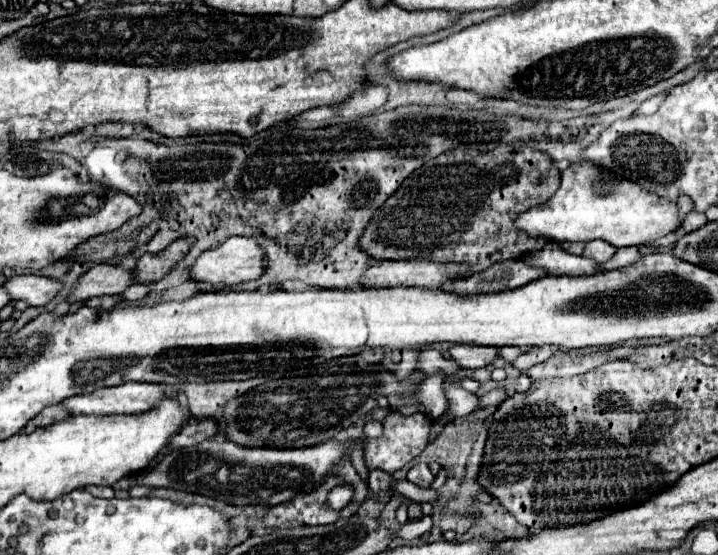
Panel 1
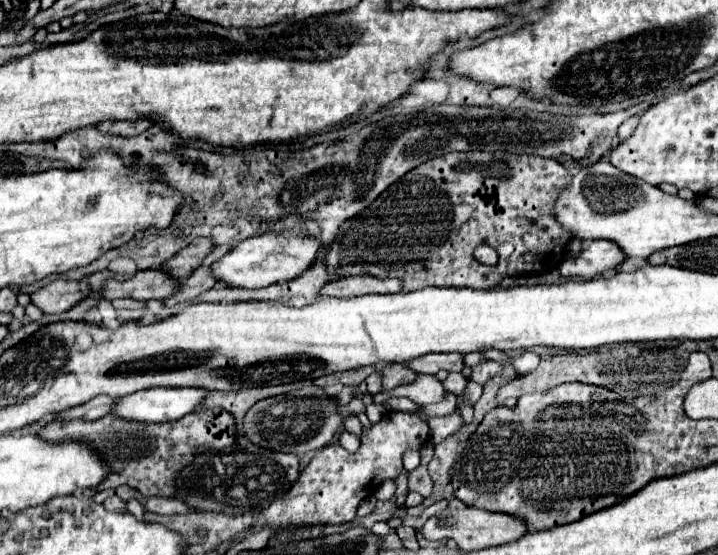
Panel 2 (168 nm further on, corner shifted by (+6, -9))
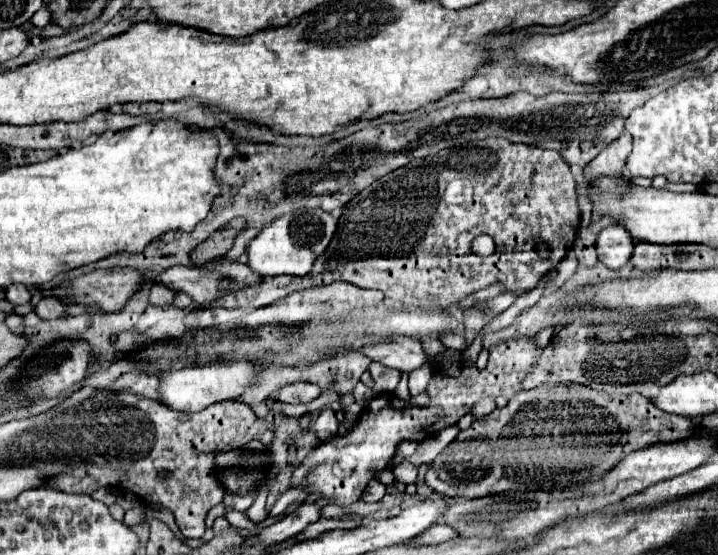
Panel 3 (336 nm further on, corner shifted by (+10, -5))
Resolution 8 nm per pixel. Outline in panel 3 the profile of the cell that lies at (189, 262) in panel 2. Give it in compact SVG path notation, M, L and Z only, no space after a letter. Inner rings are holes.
M232 221L224 227L220 227L218 231L214 231L206 241L202 241L190 255L192 259L192 265L196 267L202 267L204 263L208 261L214 261L218 257L222 257L230 247L232 247L232 241L234 237L240 233L240 223Z

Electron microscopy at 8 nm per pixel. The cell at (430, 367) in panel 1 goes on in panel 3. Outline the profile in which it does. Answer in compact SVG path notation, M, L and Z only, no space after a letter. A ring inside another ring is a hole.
M370 363L368 367L372 379L374 379L374 395L380 395L380 393L392 393L396 389L396 385L400 383L400 371L398 369L388 369L380 363Z

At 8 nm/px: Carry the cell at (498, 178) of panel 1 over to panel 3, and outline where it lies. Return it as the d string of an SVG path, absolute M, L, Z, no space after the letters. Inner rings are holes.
M506 139L474 141L452 149L442 149L432 157L412 159L408 165L376 179L368 189L346 203L328 249L314 261L308 275L266 277L252 287L244 287L234 295L226 295L224 299L214 301L212 307L262 307L286 297L292 291L326 285L332 281L346 281L364 289L380 289L384 291L388 305L416 305L416 301L436 301L444 307L450 307L470 293L490 287L496 281L506 283L508 291L528 291L536 287L542 275L556 269L556 265L566 255L566 245L572 249L578 229L580 209L576 183L568 163L560 153L540 147L516 145ZM482 233L490 235L496 243L496 253L486 259L480 259L470 251L472 239ZM540 241L546 243L550 251L548 259L538 255Z

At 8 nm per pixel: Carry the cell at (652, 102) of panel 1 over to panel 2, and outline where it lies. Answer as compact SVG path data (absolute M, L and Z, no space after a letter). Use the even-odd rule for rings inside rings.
M630 117L628 121L624 121L622 125L620 125L620 129L618 129L618 137L620 137L620 141L624 141L624 139L628 139L632 133L634 133L634 129L636 129L636 125L638 125L638 117Z

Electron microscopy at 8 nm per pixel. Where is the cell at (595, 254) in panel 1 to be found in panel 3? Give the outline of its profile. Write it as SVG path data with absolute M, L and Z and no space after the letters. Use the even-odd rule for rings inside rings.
M610 225L602 229L596 237L598 259L610 269L626 267L632 251L634 251L634 241L628 233L624 233L622 225Z

